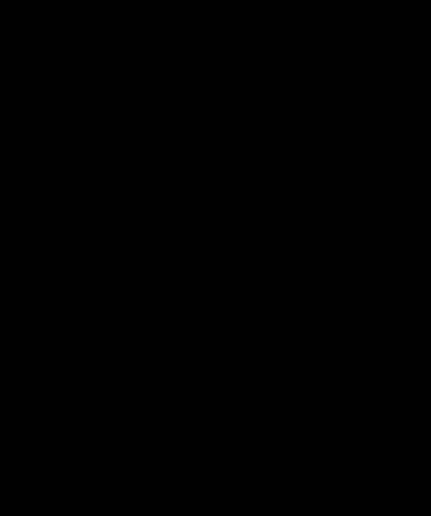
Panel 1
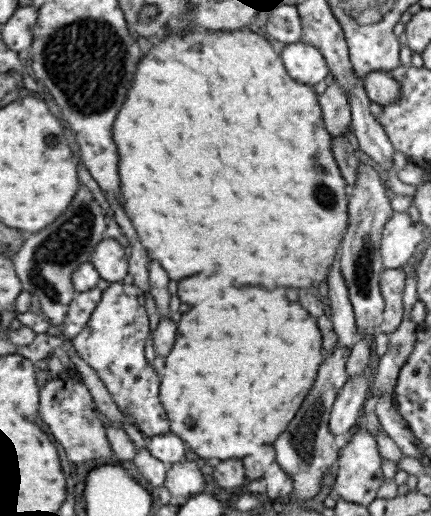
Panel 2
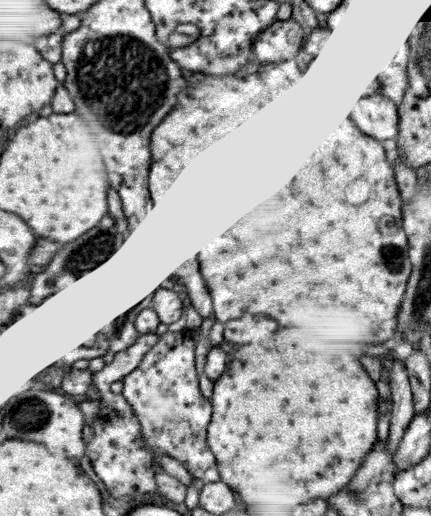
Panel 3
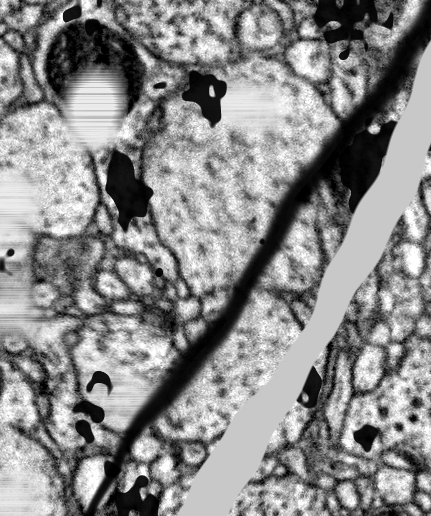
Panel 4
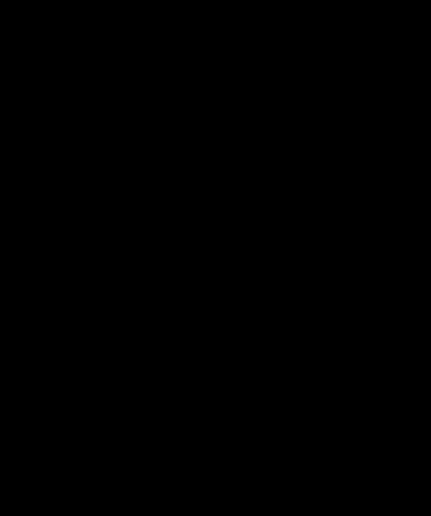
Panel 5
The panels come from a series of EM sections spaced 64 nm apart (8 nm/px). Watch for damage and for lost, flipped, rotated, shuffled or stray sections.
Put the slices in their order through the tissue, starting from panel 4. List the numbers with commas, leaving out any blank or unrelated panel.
4, 3, 2

